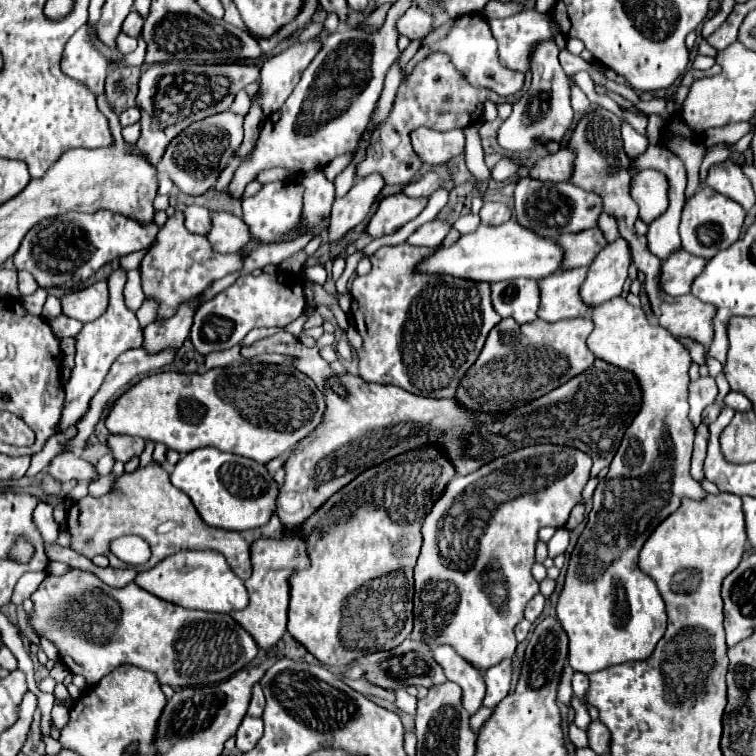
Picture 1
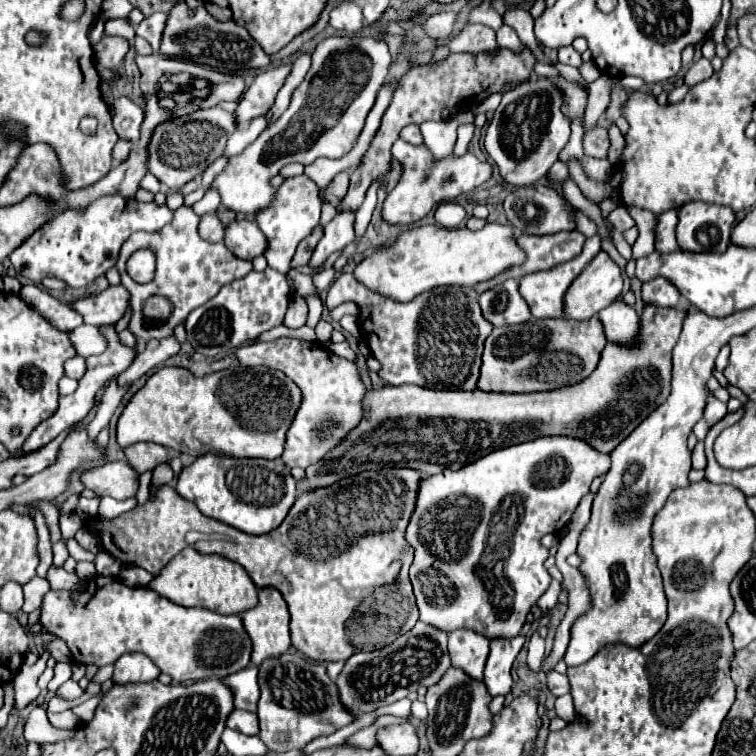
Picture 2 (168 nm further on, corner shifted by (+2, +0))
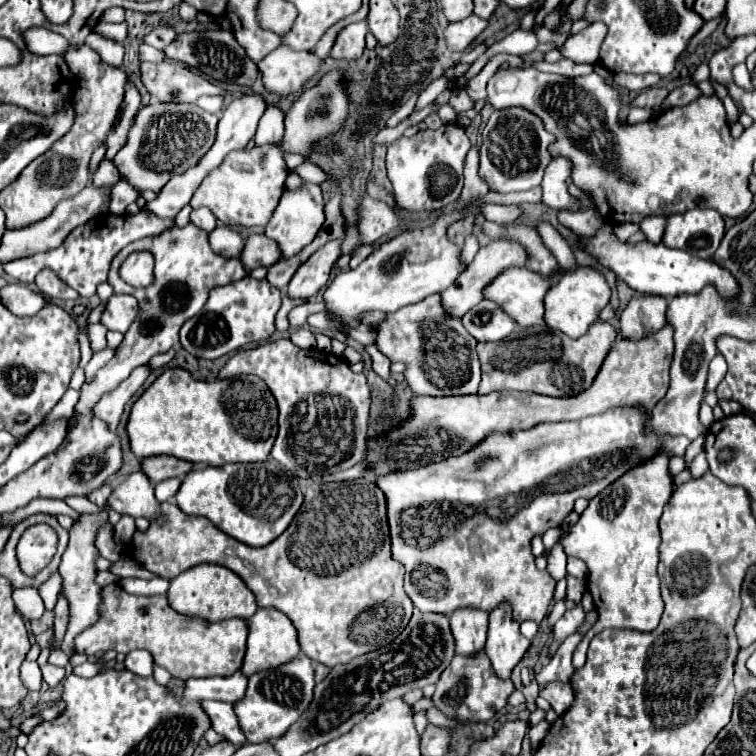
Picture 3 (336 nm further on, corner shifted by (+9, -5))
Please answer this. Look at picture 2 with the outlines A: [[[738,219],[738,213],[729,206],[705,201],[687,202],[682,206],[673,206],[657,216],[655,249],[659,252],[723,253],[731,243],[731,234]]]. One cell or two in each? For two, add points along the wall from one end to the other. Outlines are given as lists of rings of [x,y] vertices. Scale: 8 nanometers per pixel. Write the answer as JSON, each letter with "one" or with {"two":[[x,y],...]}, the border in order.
{"A":{"two":[[679,207],[677,210],[675,236],[680,249]]}}

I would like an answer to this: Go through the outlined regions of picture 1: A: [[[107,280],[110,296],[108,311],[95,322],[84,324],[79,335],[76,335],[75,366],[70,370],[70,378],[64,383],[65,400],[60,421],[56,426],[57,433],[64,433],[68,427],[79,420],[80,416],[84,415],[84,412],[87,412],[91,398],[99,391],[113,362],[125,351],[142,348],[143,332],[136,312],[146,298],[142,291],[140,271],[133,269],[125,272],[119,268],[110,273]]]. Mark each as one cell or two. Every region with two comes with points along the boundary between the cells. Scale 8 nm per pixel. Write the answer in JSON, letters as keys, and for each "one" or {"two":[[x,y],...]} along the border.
{"A":{"two":[[126,272],[122,293],[123,301],[130,310],[135,312]]}}

